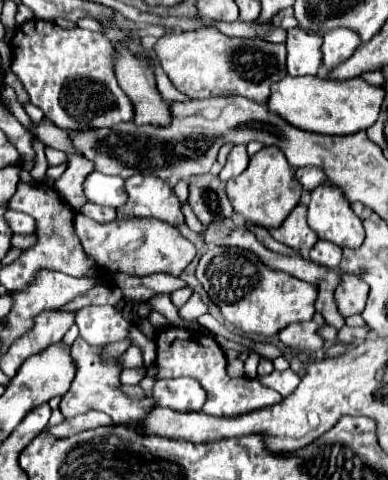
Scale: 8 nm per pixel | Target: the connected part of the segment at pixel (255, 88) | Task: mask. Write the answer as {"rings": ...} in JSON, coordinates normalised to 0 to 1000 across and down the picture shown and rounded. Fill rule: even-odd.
{"rings":[[[513,58],[466,71],[430,67],[394,96],[394,113],[446,179],[497,208],[616,196],[678,217],[693,204],[698,175],[740,158],[735,92],[704,92],[668,79],[601,79],[559,58]]]}

